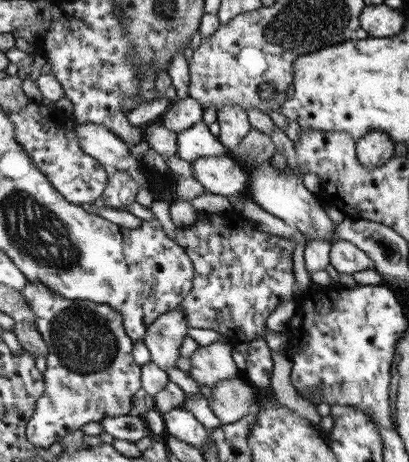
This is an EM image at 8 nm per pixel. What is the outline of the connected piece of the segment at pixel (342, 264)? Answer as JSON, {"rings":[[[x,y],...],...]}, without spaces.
{"rings":[[[337,240],[330,249],[330,263],[338,273],[360,273],[364,269],[374,268],[374,261],[350,241]]]}

